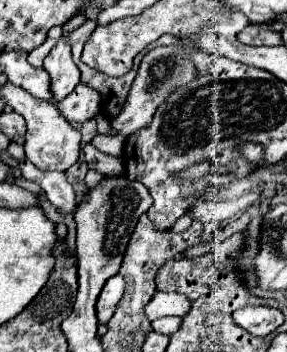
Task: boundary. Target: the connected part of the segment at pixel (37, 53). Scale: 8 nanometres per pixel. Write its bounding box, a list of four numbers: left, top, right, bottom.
[27,39,55,67]

